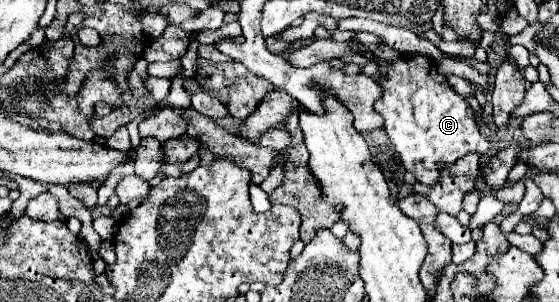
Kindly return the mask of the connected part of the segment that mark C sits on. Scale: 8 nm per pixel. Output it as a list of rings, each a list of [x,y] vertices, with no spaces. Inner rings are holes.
[[[400,58],[392,62],[390,68],[380,68],[380,74],[386,78],[378,80],[384,86],[384,94],[374,104],[374,110],[384,118],[384,130],[400,154],[404,168],[412,172],[420,184],[438,184],[442,168],[468,152],[486,154],[492,148],[492,144],[480,136],[472,108],[452,90],[446,76],[438,72],[436,62],[430,58]]]

